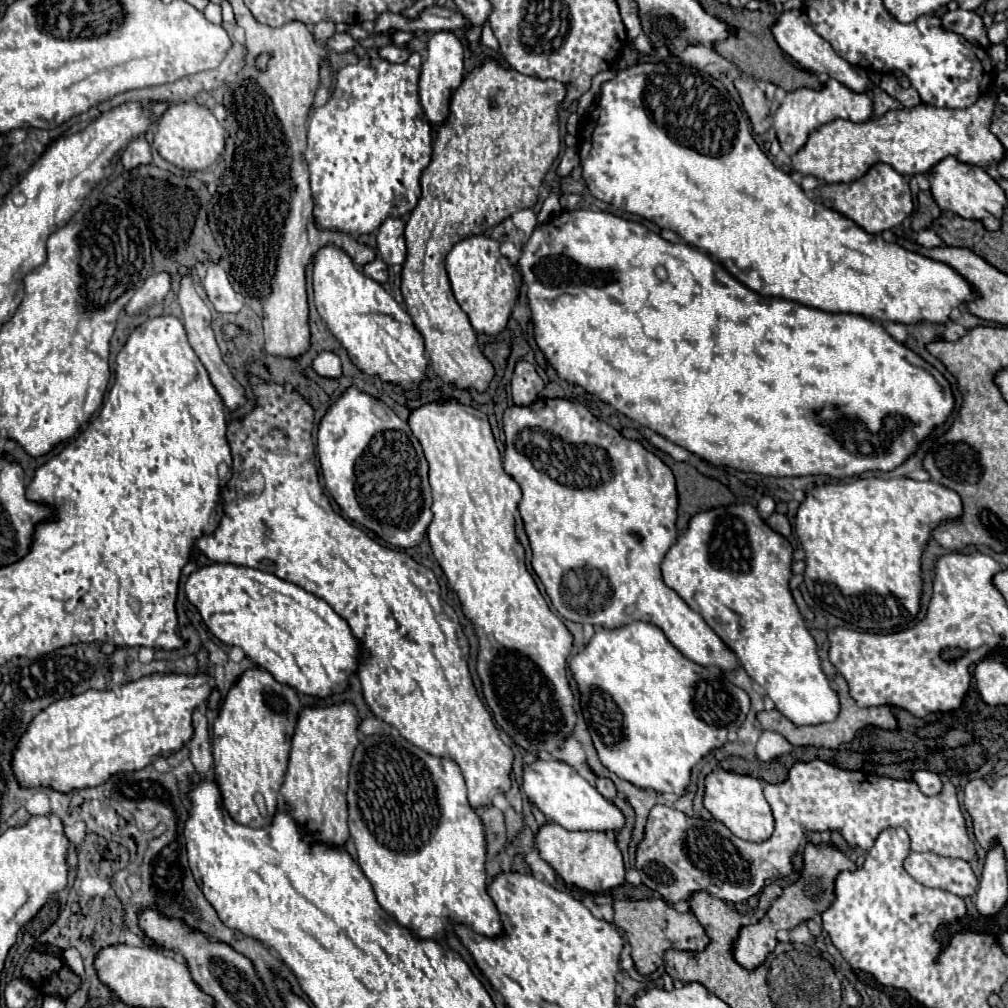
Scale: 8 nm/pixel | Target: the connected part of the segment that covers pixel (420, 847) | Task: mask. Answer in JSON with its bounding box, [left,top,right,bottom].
[348,735,502,939]

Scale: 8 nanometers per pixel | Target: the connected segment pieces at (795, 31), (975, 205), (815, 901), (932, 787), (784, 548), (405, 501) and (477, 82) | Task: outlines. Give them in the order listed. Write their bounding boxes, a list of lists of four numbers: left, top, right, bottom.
[[770,9,872,91],[926,157,1006,231],[732,843,856,969],[912,771,942,795],[660,503,840,725],[318,387,432,547],[402,59,566,391]]

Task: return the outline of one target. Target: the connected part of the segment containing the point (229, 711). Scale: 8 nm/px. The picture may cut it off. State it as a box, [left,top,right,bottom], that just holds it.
[212,667,300,827]

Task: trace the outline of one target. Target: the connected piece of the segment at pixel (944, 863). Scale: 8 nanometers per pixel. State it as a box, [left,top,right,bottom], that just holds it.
[904,853,978,897]

